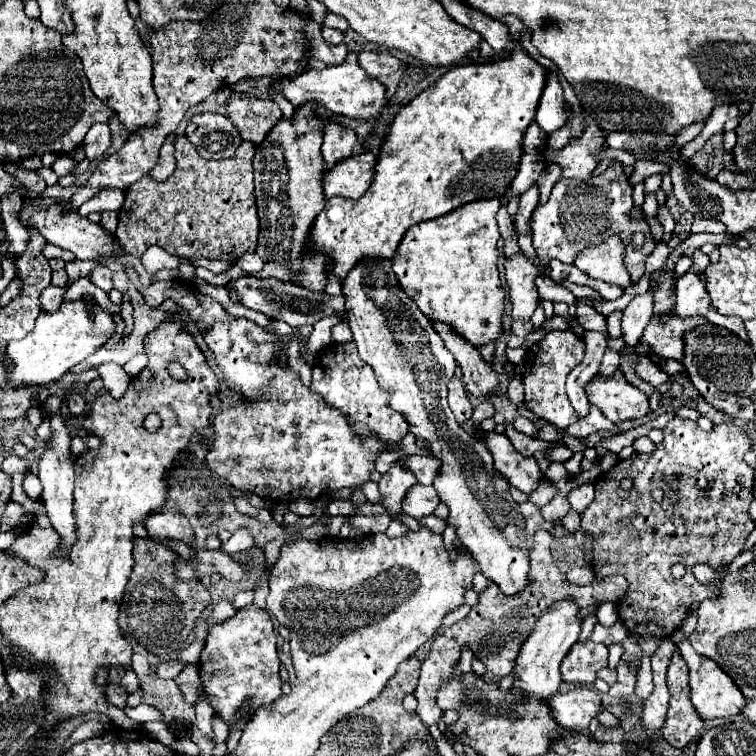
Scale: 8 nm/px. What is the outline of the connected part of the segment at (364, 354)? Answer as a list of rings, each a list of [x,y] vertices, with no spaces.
[[[384,258],[360,260],[360,264],[356,264],[356,268],[352,268],[352,272],[348,272],[348,276],[342,280],[342,292],[348,308],[346,322],[354,334],[360,358],[374,368],[378,384],[392,394],[388,400],[390,408],[404,414],[410,432],[414,432],[416,438],[422,438],[426,442],[426,448],[432,452],[432,456],[440,458],[442,466],[440,466],[440,476],[436,476],[434,480],[434,488],[440,500],[450,510],[446,522],[456,528],[458,540],[470,550],[482,574],[488,576],[488,580],[496,582],[506,596],[514,596],[526,586],[526,572],[530,566],[528,542],[532,542],[538,528],[552,530],[554,522],[544,520],[538,506],[530,502],[516,504],[512,500],[510,486],[504,478],[496,474],[492,464],[492,454],[488,452],[488,448],[484,448],[484,442],[472,436],[464,426],[456,422],[446,402],[446,384],[454,376],[456,360],[444,346],[444,340],[432,328],[432,322],[416,308],[416,304],[408,298],[408,294],[398,286],[398,280],[392,272],[392,262]]]

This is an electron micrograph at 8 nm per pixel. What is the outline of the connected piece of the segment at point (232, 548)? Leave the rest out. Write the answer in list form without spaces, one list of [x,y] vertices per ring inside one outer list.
[[[240,528],[240,530],[236,530],[236,532],[232,534],[232,538],[230,538],[228,542],[222,544],[222,550],[232,556],[232,554],[236,554],[236,552],[242,552],[244,548],[250,548],[250,546],[252,546],[252,536],[250,536],[250,532],[248,532],[246,528]]]

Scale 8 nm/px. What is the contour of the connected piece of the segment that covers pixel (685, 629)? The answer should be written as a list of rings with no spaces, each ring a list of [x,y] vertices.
[[[690,612],[688,615],[680,627],[680,630],[685,635],[685,640],[678,644],[678,650],[680,650],[682,658],[686,660],[686,664],[690,668],[690,692],[692,692],[692,704],[694,704],[694,708],[698,710],[698,714],[702,718],[718,718],[718,716],[738,714],[740,708],[744,708],[744,702],[746,702],[744,694],[740,692],[740,688],[736,688],[734,680],[728,674],[724,674],[724,670],[714,660],[708,660],[706,656],[700,656],[692,648],[692,644],[688,642],[688,635],[696,628],[697,616],[695,612]]]

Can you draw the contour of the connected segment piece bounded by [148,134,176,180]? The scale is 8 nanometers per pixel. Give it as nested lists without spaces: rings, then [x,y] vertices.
[[[170,134],[170,136],[164,140],[164,144],[162,144],[162,148],[160,148],[160,160],[158,160],[158,164],[156,164],[156,166],[150,170],[150,174],[148,174],[148,176],[152,176],[154,180],[166,180],[166,178],[174,172],[174,168],[176,168],[174,140],[176,140],[176,134]]]

